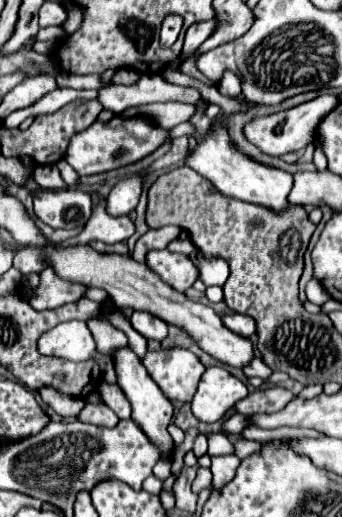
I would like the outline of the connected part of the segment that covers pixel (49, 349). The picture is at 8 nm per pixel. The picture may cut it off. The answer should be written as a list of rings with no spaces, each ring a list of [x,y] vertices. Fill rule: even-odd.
[[[82,320],[62,322],[60,326],[56,326],[56,329],[46,332],[38,340],[38,350],[42,354],[60,356],[60,358],[66,358],[72,362],[96,360],[96,364],[104,372],[106,380],[116,382],[112,360],[96,350],[92,332],[88,330],[86,322],[82,322]]]

